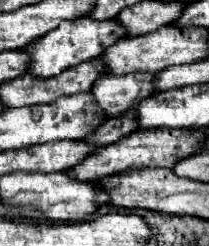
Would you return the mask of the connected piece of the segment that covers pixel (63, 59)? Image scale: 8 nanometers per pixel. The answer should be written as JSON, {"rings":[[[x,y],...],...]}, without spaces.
{"rings":[[[79,18],[75,22],[63,20],[63,24],[59,24],[59,28],[55,32],[49,32],[47,36],[35,40],[33,44],[29,44],[25,50],[31,52],[31,68],[29,74],[33,76],[41,76],[41,78],[51,78],[61,74],[67,68],[73,68],[81,62],[87,62],[91,58],[101,56],[109,46],[113,46],[117,40],[125,38],[127,30],[123,28],[123,24],[117,18],[111,20],[91,20],[91,18]]]}

